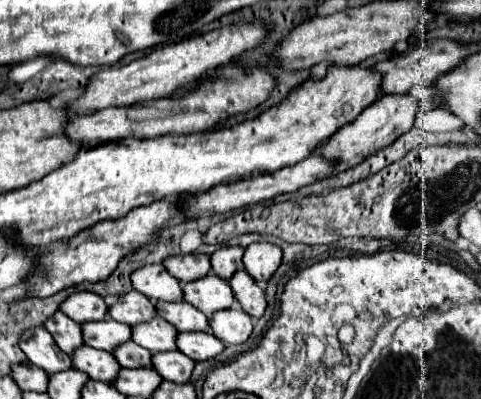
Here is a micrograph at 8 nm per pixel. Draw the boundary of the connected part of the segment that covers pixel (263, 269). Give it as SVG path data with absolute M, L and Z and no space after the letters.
M251 243L245 249L243 263L245 263L245 269L251 273L251 277L255 277L255 281L265 283L281 267L283 249L273 243Z

